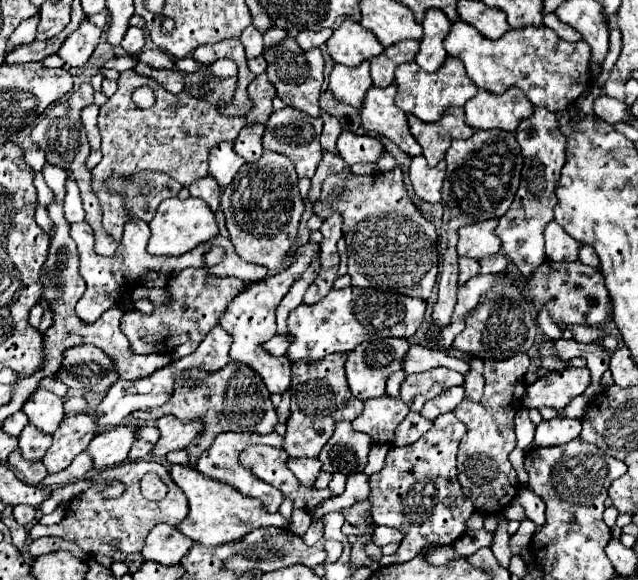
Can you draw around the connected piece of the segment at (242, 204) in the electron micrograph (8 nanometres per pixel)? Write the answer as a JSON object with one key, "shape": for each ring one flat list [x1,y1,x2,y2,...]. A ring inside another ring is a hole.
{"shape":[[265,150,257,162,243,164,233,182,223,188,221,208,225,212,229,238,243,260,269,270,279,270,289,264,299,220,305,212,305,200,299,194,297,180,295,166,287,156]]}

